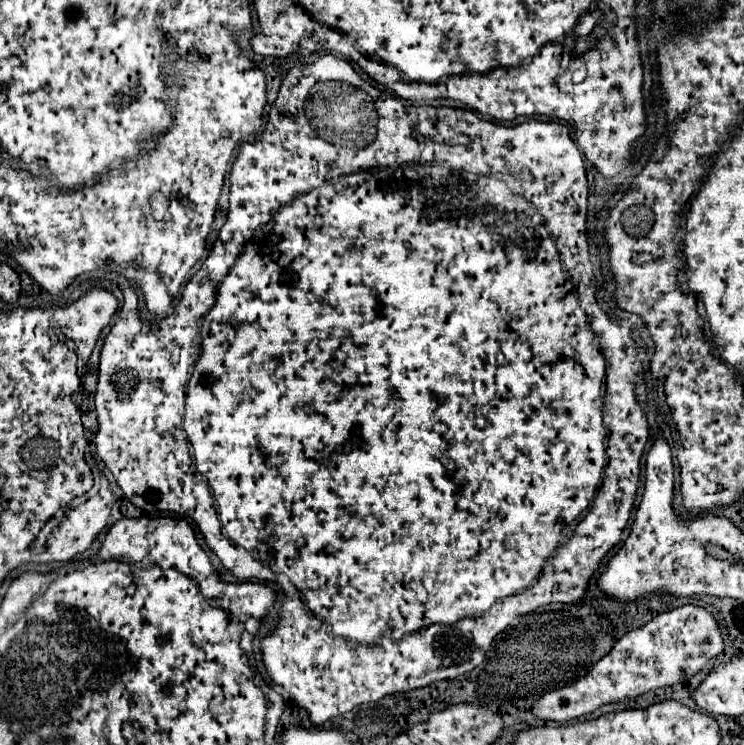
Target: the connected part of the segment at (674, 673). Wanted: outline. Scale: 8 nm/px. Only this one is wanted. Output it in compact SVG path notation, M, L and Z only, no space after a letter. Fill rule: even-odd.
M685 604L663 612L645 626L621 636L613 644L611 652L603 656L581 680L539 696L531 706L531 714L541 720L569 722L595 712L609 702L631 700L645 692L667 688L673 684L687 684L691 676L701 672L707 662L715 660L721 652L723 634L715 616L703 606Z

